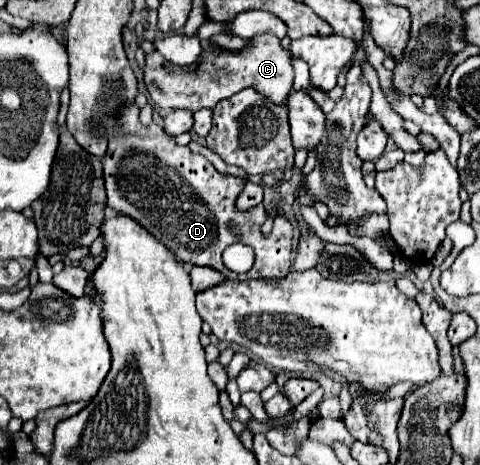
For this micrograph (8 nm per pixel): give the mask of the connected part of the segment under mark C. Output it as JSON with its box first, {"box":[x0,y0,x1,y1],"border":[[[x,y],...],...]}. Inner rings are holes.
{"box":[143,32,293,112],"border":[[[271,32],[255,36],[251,40],[251,46],[239,52],[219,52],[219,54],[201,52],[197,66],[189,66],[189,68],[173,66],[159,52],[147,54],[145,60],[147,60],[143,70],[145,86],[153,102],[163,110],[183,108],[189,112],[197,112],[201,108],[213,108],[219,100],[229,98],[241,92],[243,88],[255,88],[261,96],[269,98],[273,104],[283,104],[293,84],[291,54],[281,46],[279,38],[273,36]],[[205,60],[213,60],[213,62],[205,62]],[[205,64],[211,64],[213,70],[205,70]]]}

